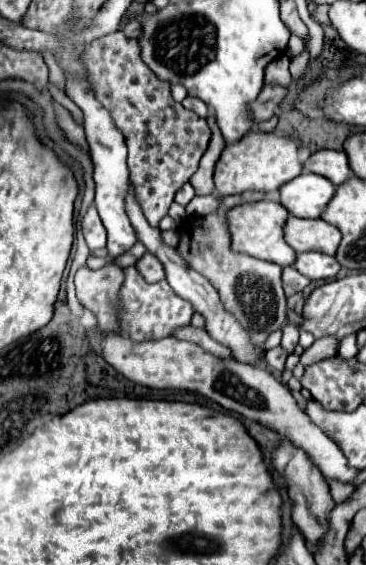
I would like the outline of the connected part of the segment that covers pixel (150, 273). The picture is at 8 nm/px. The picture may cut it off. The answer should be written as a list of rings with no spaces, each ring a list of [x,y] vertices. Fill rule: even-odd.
[[[145,254],[135,266],[137,266],[137,270],[141,272],[141,276],[143,276],[147,282],[157,282],[157,280],[163,280],[163,278],[165,278],[163,266],[159,264],[157,258],[153,258],[153,254]]]

